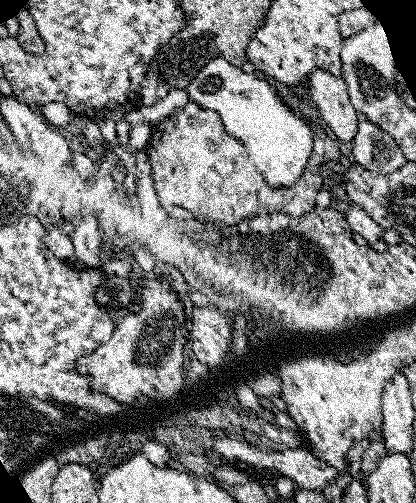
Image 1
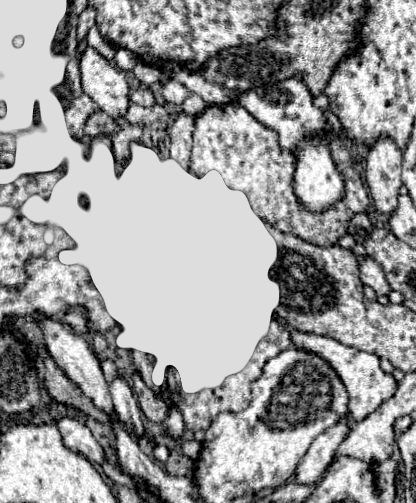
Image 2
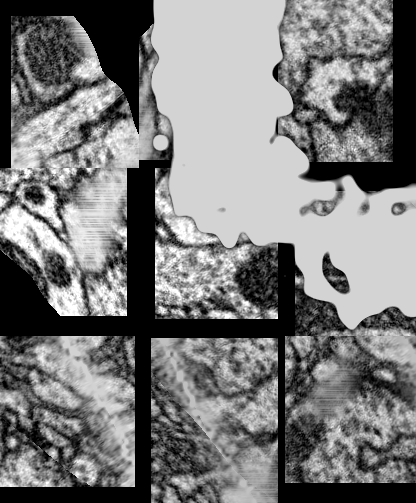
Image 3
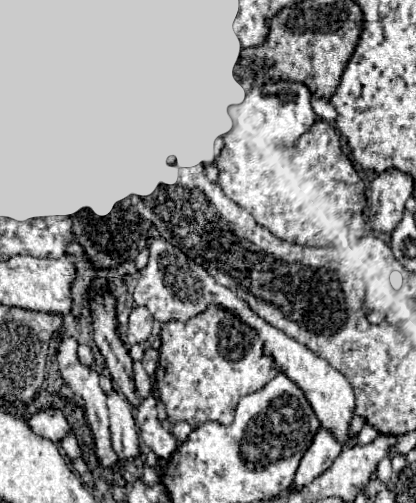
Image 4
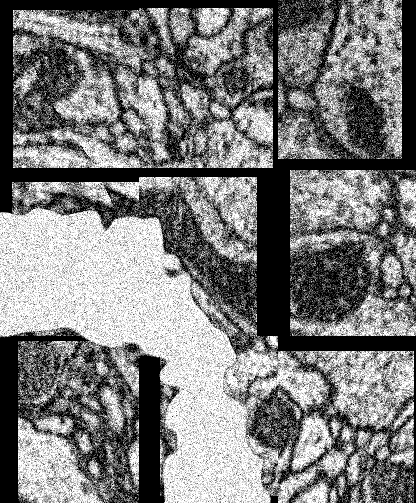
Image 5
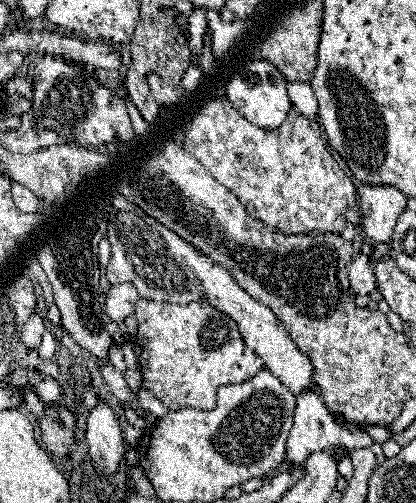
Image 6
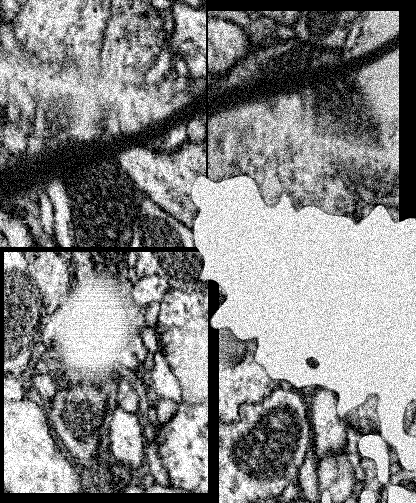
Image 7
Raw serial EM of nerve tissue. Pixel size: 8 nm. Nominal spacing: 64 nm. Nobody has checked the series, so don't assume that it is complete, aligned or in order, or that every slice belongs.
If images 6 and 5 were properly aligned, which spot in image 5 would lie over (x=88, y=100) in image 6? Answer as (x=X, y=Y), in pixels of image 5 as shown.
(x=62, y=79)

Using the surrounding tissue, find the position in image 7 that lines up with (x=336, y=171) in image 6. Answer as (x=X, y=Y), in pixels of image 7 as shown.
(x=339, y=184)

